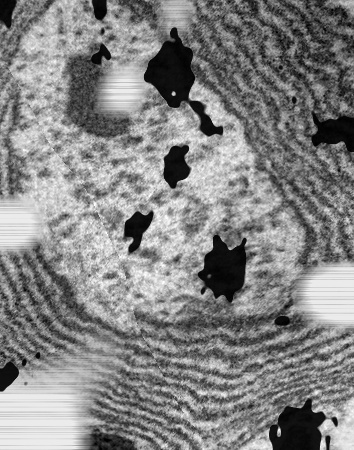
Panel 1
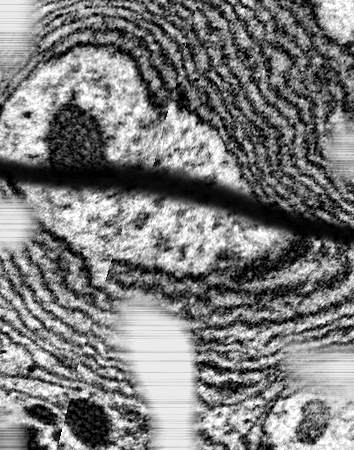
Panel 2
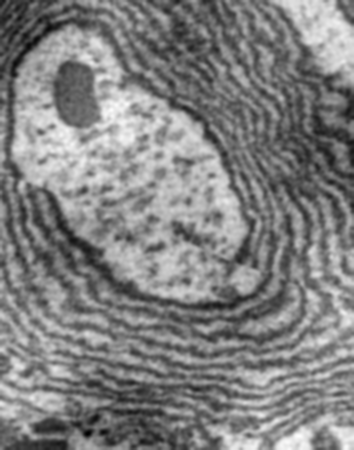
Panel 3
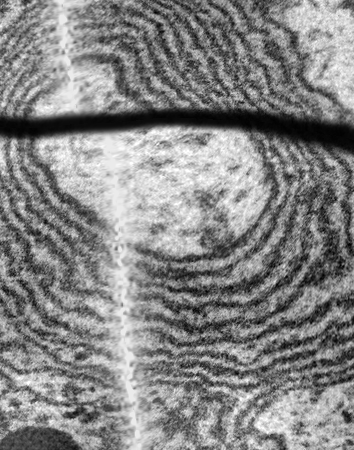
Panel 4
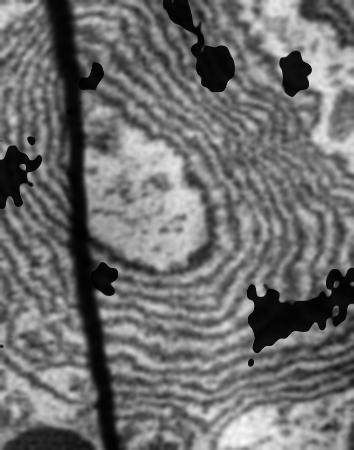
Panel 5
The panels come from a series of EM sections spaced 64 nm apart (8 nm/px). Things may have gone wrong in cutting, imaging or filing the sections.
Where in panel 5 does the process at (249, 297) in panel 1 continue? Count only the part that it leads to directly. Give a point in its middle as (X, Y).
(131, 194)

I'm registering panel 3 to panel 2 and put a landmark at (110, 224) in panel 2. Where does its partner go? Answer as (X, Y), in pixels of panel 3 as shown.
(119, 244)

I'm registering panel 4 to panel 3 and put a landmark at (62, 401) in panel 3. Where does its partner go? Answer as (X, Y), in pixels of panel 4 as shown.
(61, 393)

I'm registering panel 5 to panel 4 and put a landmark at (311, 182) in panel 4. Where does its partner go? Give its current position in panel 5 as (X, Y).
(279, 241)

